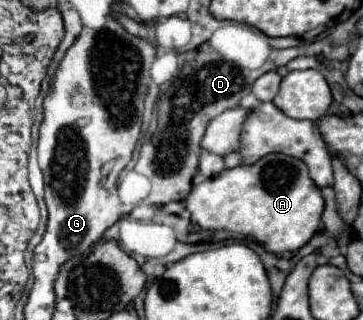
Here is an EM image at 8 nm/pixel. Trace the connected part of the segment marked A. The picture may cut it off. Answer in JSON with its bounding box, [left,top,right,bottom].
[186,154,324,256]

